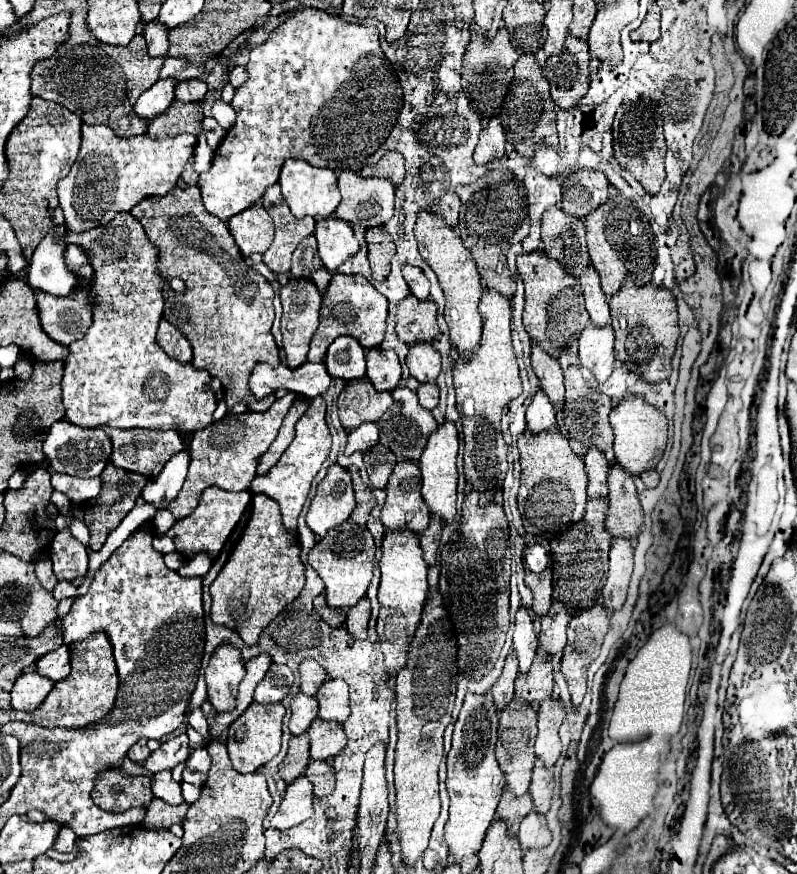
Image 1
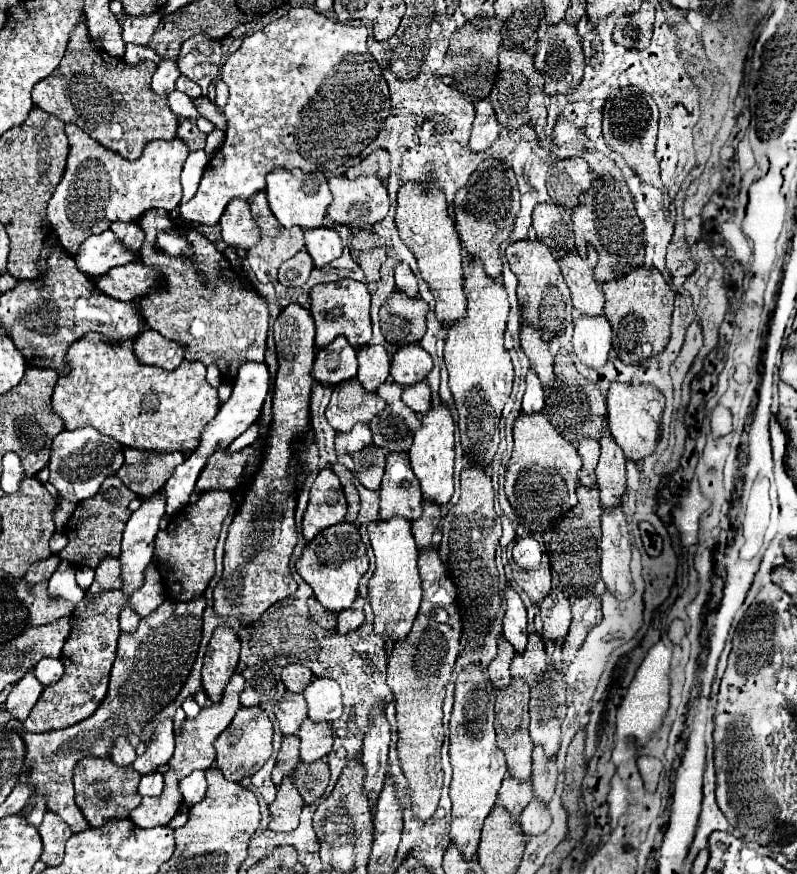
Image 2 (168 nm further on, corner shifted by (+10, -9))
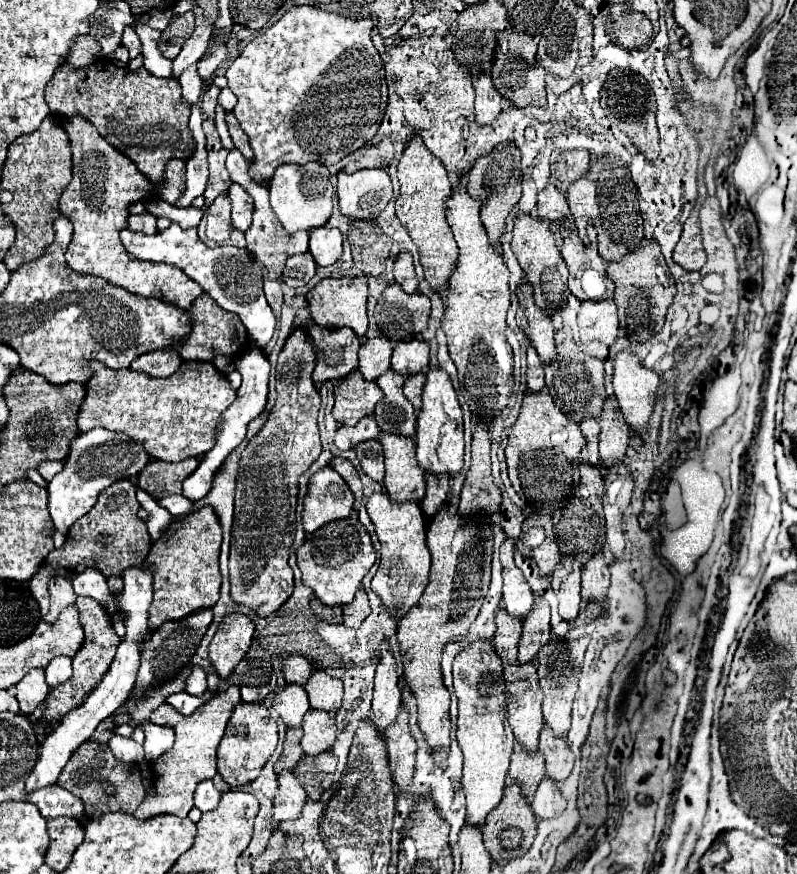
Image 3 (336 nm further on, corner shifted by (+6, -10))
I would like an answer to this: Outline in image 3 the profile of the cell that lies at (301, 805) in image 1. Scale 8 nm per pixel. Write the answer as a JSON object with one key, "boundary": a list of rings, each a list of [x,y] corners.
{"boundary":[[[282,771],[278,775],[278,791],[274,797],[274,815],[276,823],[286,819],[296,819],[302,815],[302,807],[306,803],[306,791],[296,781],[290,771]]]}

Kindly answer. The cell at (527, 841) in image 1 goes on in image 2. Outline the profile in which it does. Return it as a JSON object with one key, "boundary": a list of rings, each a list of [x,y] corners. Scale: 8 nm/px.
{"boundary":[[[532,798],[532,802],[520,814],[520,826],[526,836],[538,836],[550,826],[550,810],[540,800]]]}

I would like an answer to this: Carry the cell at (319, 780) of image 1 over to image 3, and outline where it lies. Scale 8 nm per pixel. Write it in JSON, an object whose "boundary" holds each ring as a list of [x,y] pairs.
{"boundary":[[[326,751],[318,757],[310,757],[304,755],[298,765],[294,767],[294,775],[300,781],[300,785],[304,787],[304,791],[308,793],[308,797],[312,801],[320,801],[322,793],[332,785],[334,781],[334,773],[336,773],[336,763],[338,759]]]}

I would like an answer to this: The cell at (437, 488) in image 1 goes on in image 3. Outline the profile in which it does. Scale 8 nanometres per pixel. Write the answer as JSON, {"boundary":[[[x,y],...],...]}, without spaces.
{"boundary":[[[442,369],[428,371],[426,379],[428,381],[422,393],[422,409],[416,423],[416,459],[418,465],[430,475],[458,475],[464,467],[464,427],[460,403],[456,399],[450,377]]]}

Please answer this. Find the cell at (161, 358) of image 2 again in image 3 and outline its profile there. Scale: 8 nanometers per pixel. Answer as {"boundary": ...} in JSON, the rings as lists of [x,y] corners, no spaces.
{"boundary":[[[158,349],[134,359],[130,369],[148,373],[152,377],[170,377],[180,367],[180,363],[182,359],[174,349]]]}

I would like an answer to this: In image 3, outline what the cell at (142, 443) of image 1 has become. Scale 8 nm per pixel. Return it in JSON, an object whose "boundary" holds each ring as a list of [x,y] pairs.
{"boundary":[[[190,457],[180,463],[162,463],[150,461],[142,473],[136,477],[136,485],[152,495],[154,499],[162,499],[174,493],[182,493],[182,481],[198,467],[198,459]]]}

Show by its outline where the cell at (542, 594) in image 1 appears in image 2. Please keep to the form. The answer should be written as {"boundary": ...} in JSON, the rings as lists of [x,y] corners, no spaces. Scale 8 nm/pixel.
{"boundary":[[[548,554],[542,556],[542,562],[538,564],[538,568],[522,570],[520,566],[514,566],[514,582],[524,592],[528,592],[532,602],[540,602],[550,592],[550,580],[552,580],[552,576],[550,576]]]}

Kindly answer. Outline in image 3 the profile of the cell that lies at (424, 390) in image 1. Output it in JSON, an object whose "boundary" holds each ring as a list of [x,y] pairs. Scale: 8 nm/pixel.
{"boundary":[[[424,373],[408,377],[406,383],[404,383],[404,395],[412,401],[412,405],[416,409],[422,407],[422,389],[424,389],[424,383],[426,383],[426,375]]]}

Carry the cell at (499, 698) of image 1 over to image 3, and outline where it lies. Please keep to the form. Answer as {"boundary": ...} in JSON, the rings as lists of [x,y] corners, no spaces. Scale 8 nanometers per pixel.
{"boundary":[[[504,609],[496,615],[496,635],[494,635],[494,649],[502,661],[502,665],[516,665],[518,643],[520,643],[520,621],[514,621]]]}

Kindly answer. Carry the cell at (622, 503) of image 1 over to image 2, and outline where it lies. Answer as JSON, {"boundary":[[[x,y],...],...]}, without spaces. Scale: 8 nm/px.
{"boundary":[[[608,426],[602,432],[600,438],[602,454],[596,466],[596,480],[600,488],[600,502],[602,508],[614,508],[620,502],[620,494],[626,486],[626,456],[618,444],[614,444],[614,438],[610,436]]]}

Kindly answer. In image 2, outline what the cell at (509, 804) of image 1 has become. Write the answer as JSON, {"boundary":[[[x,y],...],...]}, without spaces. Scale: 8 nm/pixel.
{"boundary":[[[506,774],[502,788],[498,792],[498,804],[506,806],[508,812],[512,814],[512,818],[518,820],[518,816],[522,814],[522,810],[528,806],[530,800],[532,800],[530,780],[520,782],[520,780],[514,780],[510,774]]]}

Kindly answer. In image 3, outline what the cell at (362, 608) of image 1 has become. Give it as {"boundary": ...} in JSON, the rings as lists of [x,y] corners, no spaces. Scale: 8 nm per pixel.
{"boundary":[[[358,589],[354,601],[350,605],[344,605],[342,611],[344,611],[344,625],[346,627],[352,627],[352,629],[360,627],[362,621],[370,615],[370,603],[368,603],[366,591]]]}

